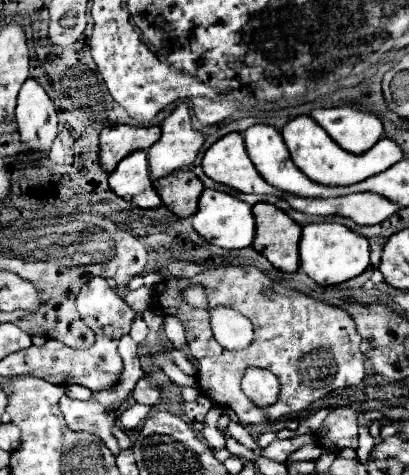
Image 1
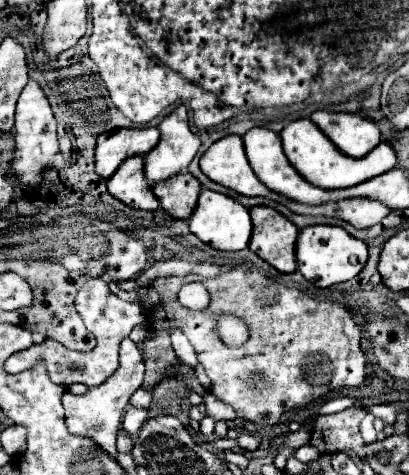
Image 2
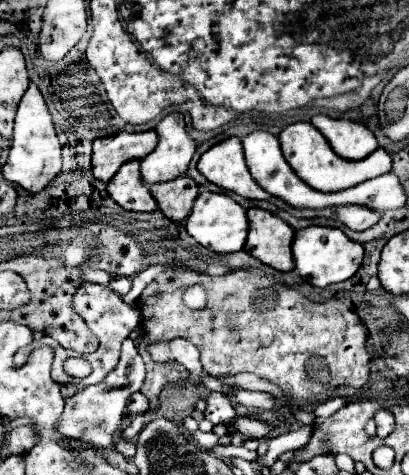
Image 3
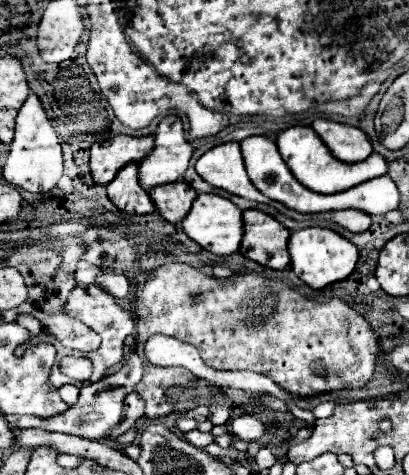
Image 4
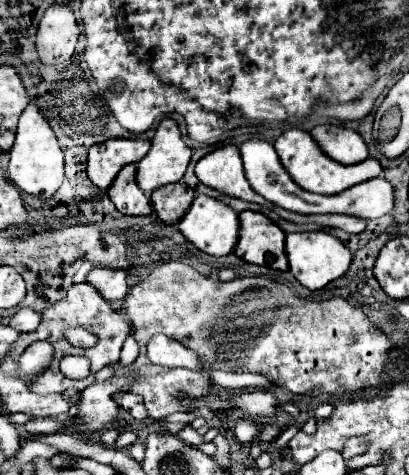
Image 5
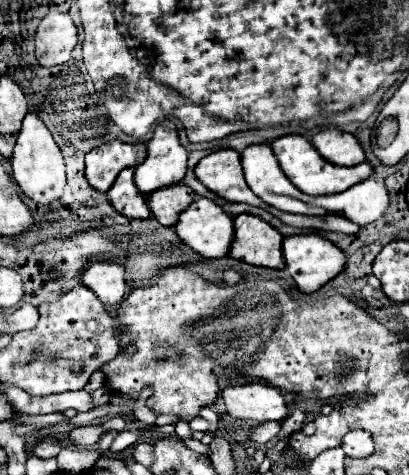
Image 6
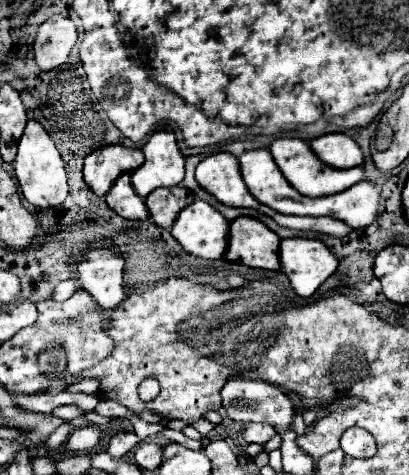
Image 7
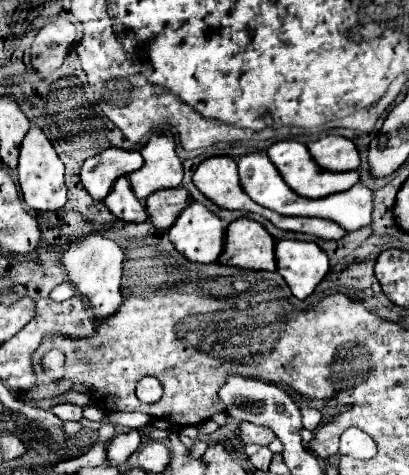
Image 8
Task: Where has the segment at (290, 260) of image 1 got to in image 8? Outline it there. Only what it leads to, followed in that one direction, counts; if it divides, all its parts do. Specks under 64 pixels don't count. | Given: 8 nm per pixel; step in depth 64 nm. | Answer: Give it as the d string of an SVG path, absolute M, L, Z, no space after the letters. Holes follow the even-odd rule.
M238 218L230 222L226 230L224 252L220 254L220 264L230 264L250 270L276 270L274 260L276 240L268 230L250 218Z

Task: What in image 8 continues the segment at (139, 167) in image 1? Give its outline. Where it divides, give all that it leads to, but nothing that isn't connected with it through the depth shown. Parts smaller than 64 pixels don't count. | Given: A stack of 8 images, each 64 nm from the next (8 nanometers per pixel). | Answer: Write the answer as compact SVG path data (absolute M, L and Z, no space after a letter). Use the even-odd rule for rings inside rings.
M120 176L120 180L116 180L116 184L112 186L112 192L104 198L104 204L116 218L124 222L146 222L148 220L146 208L134 196L126 176Z

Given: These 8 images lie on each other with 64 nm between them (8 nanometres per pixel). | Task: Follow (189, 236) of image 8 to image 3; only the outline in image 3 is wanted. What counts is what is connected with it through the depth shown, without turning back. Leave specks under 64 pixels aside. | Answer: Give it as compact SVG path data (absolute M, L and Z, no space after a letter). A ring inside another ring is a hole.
M202 190L194 202L192 214L186 218L186 230L202 246L214 252L220 252L220 254L238 252L244 248L248 238L248 216L246 216L246 210L238 202L234 202L230 196Z

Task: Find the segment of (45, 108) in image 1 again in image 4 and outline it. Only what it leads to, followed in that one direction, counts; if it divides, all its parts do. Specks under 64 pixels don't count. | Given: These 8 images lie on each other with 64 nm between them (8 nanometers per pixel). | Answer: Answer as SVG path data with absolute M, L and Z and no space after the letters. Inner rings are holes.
M30 92L26 102L22 104L18 118L16 118L16 134L10 144L10 154L4 166L4 178L6 182L34 192L34 194L48 194L62 176L62 148L58 142L58 136L42 108L40 98Z

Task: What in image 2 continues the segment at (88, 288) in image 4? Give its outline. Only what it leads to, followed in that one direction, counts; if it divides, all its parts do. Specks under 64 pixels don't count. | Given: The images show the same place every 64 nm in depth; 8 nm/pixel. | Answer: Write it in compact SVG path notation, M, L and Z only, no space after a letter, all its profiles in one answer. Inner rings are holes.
M94 278L88 280L78 296L76 296L76 310L82 316L84 324L90 328L90 332L96 336L96 348L90 352L78 352L78 350L68 350L64 348L60 342L54 340L44 340L42 344L34 344L26 350L20 350L16 354L12 354L6 364L4 370L8 374L20 374L24 370L30 370L34 366L38 366L40 362L46 366L48 376L54 384L62 384L62 386L70 386L70 384L86 384L88 388L94 388L98 384L104 384L116 370L118 370L118 346L120 342L132 332L132 328L136 324L142 324L146 320L144 310L138 302L124 302L120 300L108 286L108 282L104 282L102 278Z

